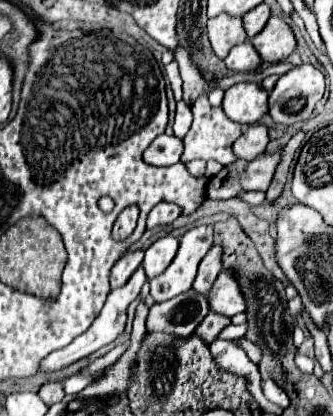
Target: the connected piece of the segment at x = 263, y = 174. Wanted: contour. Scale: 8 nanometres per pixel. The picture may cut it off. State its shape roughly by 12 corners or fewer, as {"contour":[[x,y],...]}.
{"contour":[[279,153],[235,161],[209,179],[209,199],[265,191]]}

